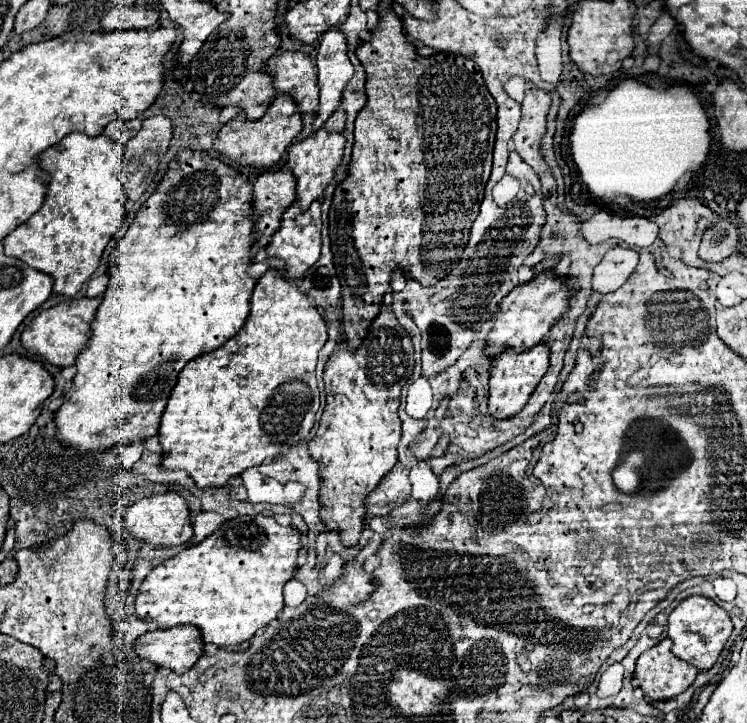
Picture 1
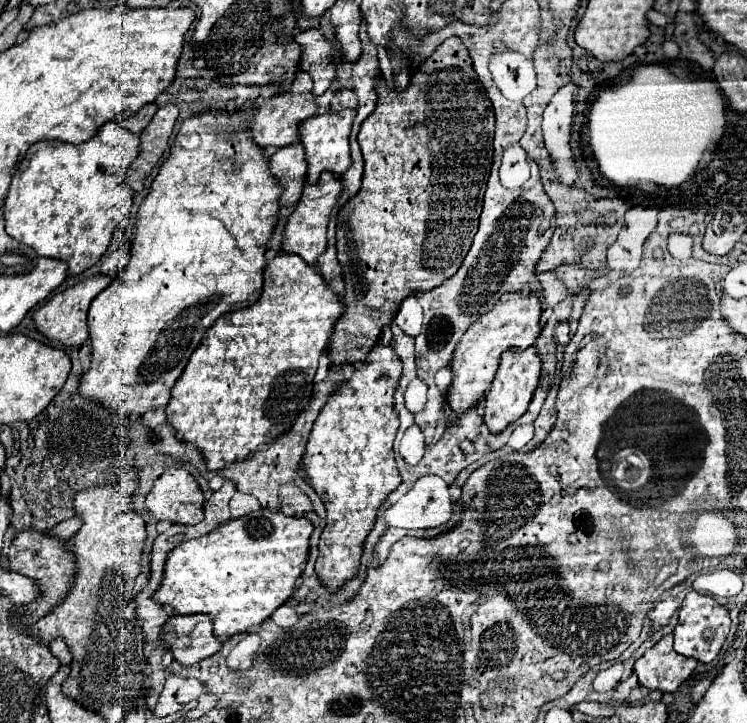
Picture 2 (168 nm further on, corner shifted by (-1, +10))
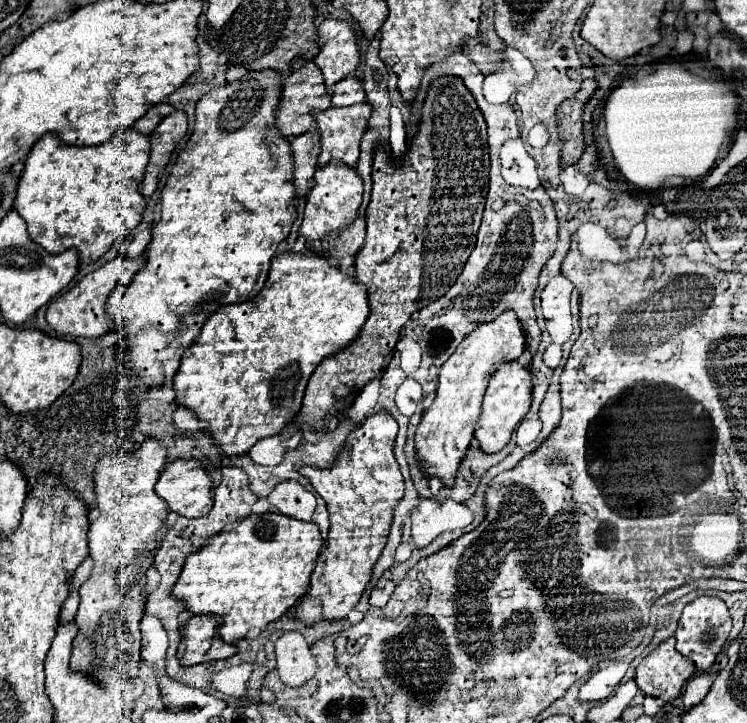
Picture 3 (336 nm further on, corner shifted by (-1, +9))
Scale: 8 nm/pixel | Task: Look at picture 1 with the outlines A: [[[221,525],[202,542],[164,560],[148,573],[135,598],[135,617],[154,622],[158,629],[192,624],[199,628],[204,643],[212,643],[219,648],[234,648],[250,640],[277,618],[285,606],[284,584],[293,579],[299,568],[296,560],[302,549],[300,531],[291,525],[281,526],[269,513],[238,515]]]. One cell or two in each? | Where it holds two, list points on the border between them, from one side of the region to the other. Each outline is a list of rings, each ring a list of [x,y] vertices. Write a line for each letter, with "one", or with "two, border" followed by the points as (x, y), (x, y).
A: one

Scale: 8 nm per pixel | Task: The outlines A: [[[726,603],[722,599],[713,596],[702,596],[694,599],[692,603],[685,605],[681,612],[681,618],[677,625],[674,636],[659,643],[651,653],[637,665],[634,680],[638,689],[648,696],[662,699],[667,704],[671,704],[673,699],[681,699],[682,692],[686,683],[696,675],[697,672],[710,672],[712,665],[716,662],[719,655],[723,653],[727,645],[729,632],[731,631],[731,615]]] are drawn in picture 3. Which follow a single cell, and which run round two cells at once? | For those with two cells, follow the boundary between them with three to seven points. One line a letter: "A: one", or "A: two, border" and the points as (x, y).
A: two, border (674, 636), (674, 648), (686, 656), (694, 664), (697, 671)

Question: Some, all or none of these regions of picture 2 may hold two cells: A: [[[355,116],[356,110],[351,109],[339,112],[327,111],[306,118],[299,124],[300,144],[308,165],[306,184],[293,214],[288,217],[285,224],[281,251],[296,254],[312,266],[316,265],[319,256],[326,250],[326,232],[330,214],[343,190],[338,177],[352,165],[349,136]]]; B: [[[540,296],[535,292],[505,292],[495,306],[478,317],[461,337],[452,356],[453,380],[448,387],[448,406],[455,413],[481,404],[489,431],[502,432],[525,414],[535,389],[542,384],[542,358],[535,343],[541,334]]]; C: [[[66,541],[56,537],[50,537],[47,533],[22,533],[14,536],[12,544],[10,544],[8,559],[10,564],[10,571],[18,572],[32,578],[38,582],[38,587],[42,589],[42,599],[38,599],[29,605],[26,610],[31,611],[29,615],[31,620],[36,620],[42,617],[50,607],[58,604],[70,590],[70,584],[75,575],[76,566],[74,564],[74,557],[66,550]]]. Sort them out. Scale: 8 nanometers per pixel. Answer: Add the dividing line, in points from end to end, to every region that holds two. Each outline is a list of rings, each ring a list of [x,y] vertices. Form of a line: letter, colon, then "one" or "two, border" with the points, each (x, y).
A: two, border (337, 177), (333, 173), (324, 170), (313, 183), (306, 183)
B: two, border (534, 345), (522, 350), (506, 350), (500, 356), (482, 402)
C: one

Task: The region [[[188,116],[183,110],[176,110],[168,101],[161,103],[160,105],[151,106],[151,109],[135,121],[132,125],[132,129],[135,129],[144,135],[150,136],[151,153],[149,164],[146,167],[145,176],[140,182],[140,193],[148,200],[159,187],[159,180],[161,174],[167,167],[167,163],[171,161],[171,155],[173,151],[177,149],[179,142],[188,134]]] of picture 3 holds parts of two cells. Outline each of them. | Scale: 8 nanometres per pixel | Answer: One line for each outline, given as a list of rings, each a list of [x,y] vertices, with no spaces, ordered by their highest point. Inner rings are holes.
[[[168,101],[161,103],[160,105],[151,106],[151,109],[149,109],[143,117],[140,117],[135,121],[135,124],[132,125],[132,129],[150,136],[151,132],[156,129],[157,125],[175,110],[176,109],[174,109]]]
[[[183,110],[172,111],[150,134],[151,153],[140,193],[148,200],[159,187],[161,174],[171,161],[173,151],[188,134],[188,116]]]

